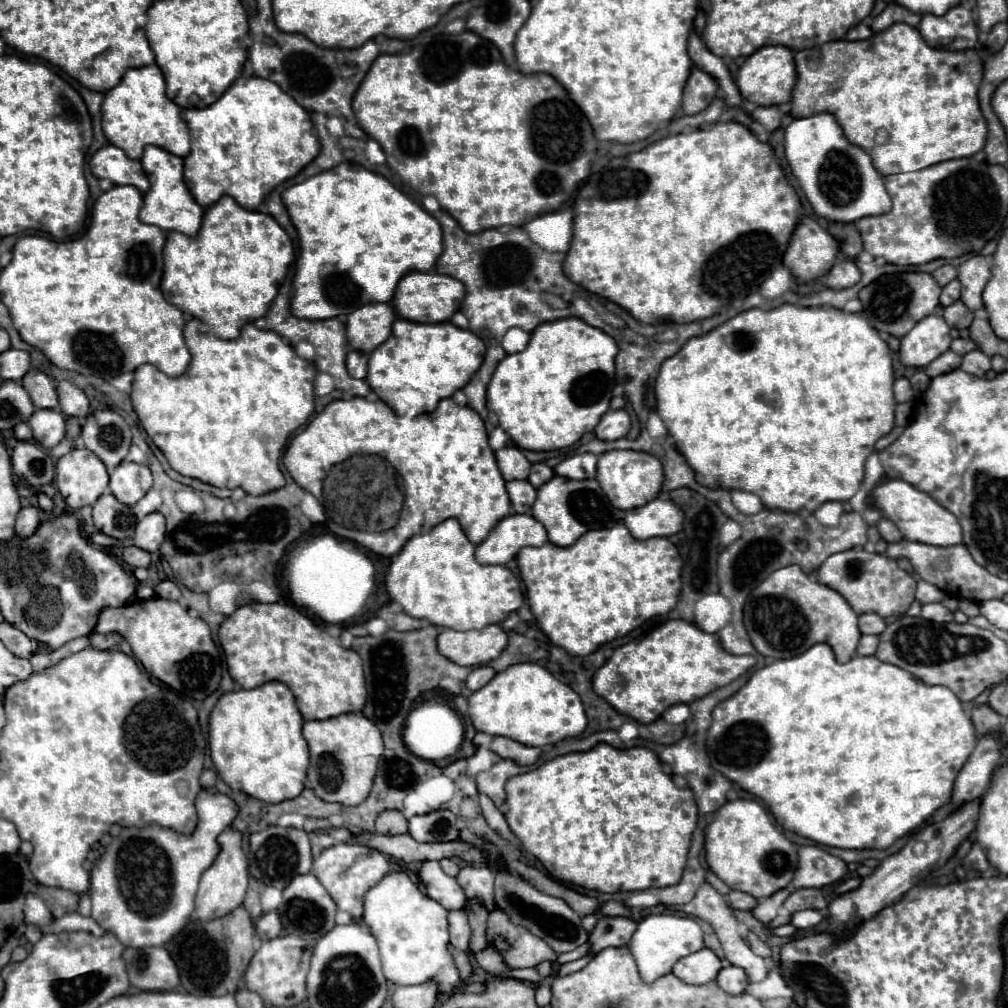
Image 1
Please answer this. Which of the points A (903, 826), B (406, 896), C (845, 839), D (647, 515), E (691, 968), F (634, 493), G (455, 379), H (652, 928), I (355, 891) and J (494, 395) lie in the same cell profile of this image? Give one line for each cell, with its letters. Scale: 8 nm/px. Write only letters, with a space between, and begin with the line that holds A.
A C
B
D
E
F
G
H
I
J

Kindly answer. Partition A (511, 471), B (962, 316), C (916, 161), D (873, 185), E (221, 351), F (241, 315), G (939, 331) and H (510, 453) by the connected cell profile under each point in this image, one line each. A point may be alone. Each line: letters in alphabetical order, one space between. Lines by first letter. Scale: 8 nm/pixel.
A H
B
C
D
E
F
G

